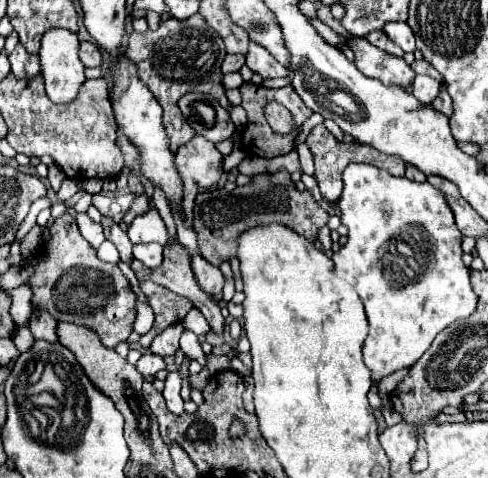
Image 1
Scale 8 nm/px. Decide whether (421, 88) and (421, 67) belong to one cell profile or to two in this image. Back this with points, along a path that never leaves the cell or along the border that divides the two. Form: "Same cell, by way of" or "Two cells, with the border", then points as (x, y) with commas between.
Two cells, with the border (417, 74), (429, 75), (430, 77), (436, 78), (438, 81), (442, 82)

